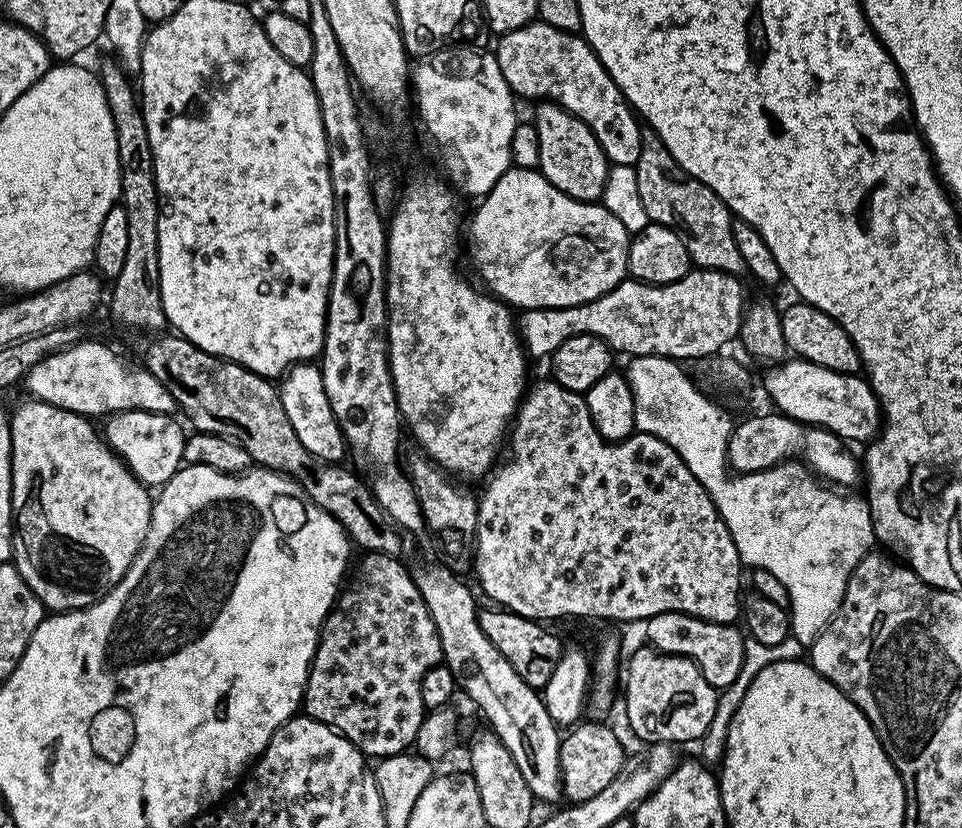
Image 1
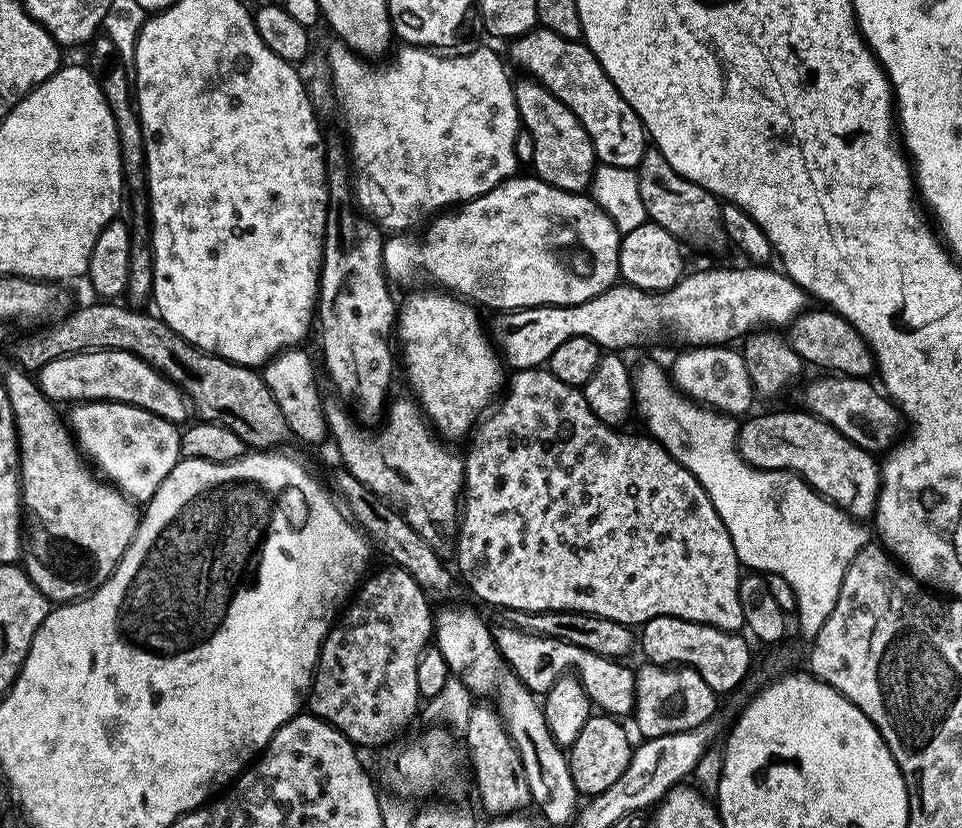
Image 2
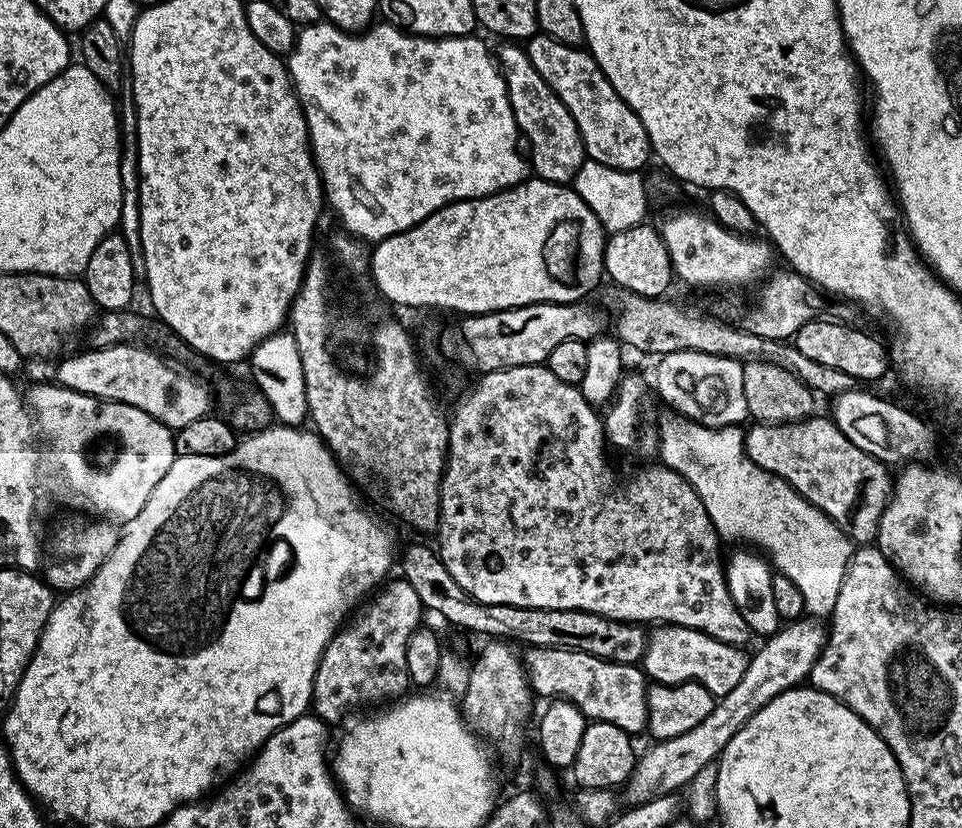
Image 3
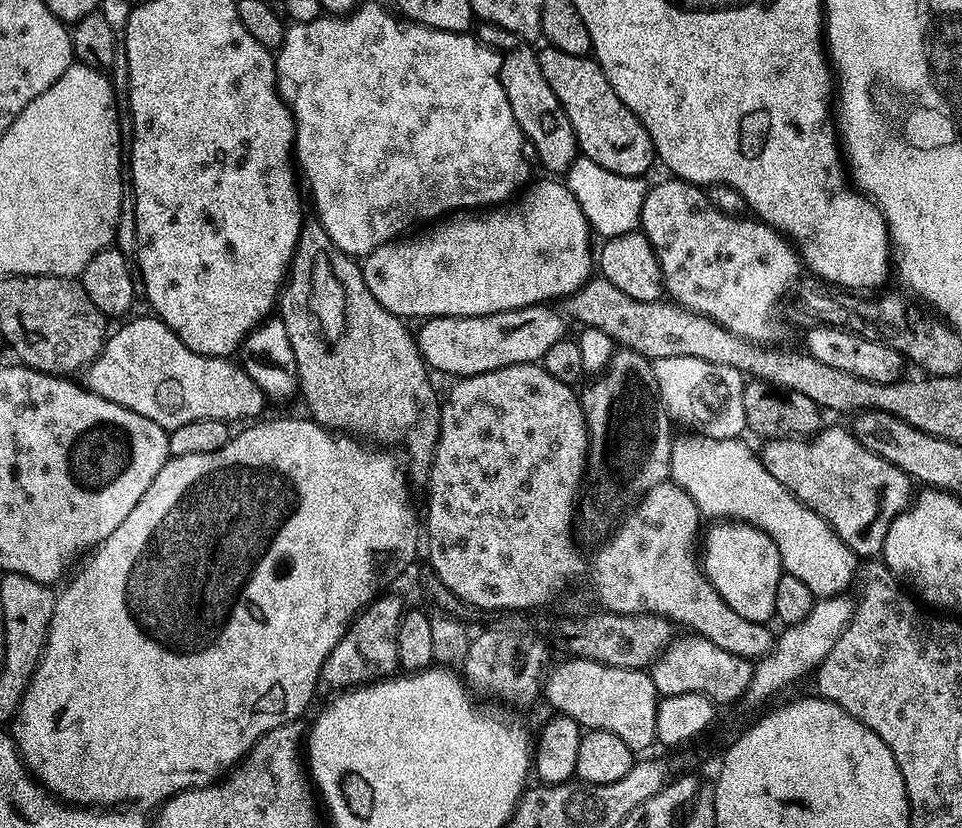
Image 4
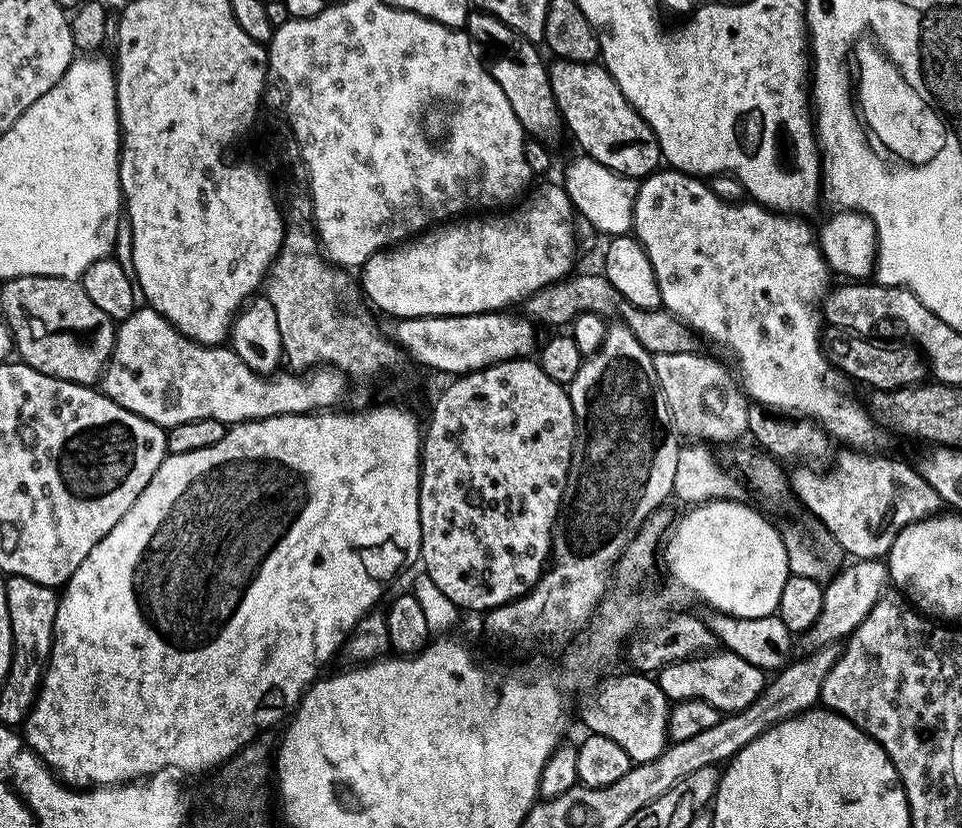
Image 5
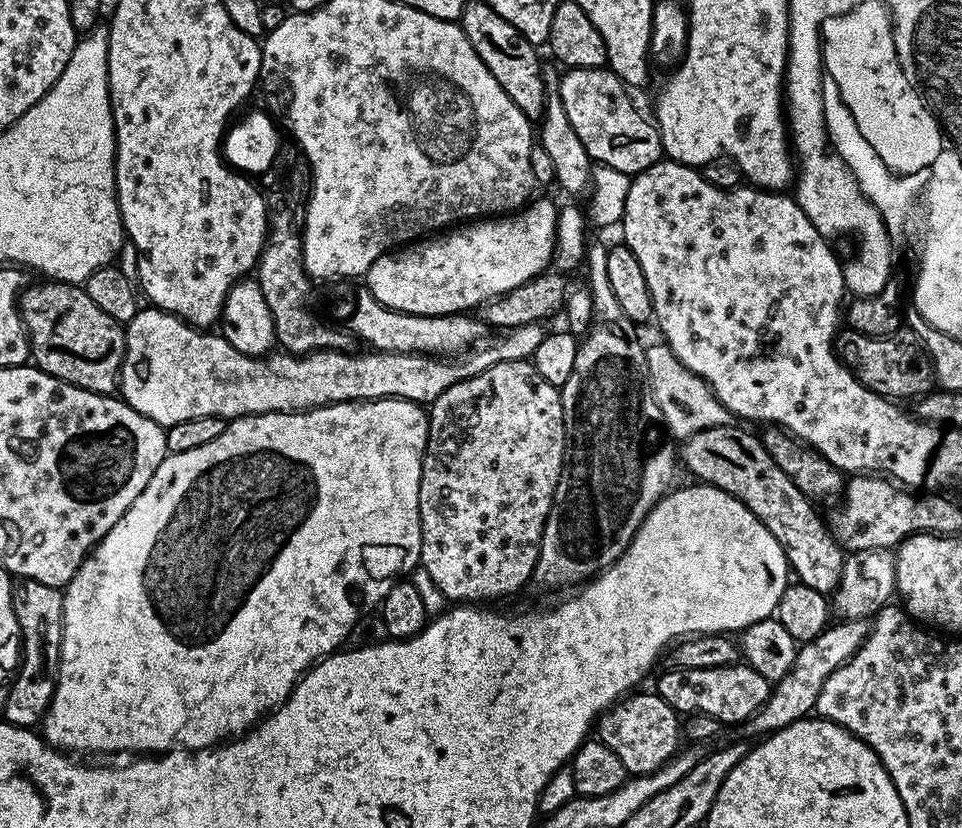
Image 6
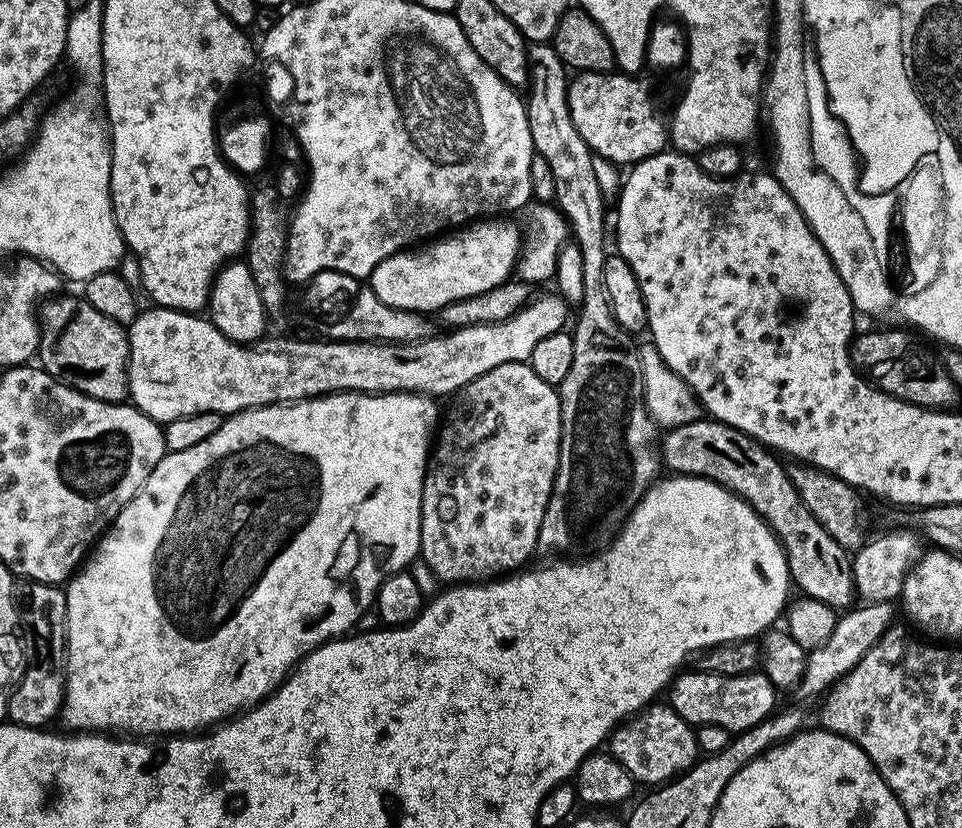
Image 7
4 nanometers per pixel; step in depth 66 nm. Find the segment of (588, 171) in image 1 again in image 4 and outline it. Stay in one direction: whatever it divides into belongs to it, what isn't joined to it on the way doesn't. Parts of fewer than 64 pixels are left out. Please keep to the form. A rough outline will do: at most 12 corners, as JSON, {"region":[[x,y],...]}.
{"region":[[497,24],[481,45],[505,48],[500,85],[539,167],[566,173],[578,155],[537,49]]}

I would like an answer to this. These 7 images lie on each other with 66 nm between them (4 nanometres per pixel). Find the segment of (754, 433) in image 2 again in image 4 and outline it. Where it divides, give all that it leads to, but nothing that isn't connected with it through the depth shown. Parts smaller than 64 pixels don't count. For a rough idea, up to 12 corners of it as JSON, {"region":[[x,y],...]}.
{"region":[[847,427],[763,446],[766,470],[857,557],[883,553],[912,477]]}

